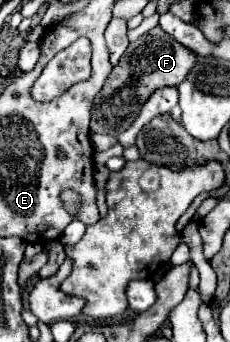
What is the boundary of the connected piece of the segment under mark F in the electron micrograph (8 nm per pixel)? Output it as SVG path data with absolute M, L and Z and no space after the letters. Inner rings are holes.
M160 26L152 28L152 34L144 34L142 38L128 46L118 66L114 66L104 88L96 96L90 128L98 134L110 136L122 134L134 122L134 116L138 116L142 104L150 98L150 92L164 86L178 86L188 76L190 68L194 68L194 64L196 64L194 52L176 42Z

